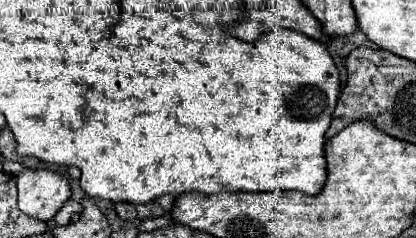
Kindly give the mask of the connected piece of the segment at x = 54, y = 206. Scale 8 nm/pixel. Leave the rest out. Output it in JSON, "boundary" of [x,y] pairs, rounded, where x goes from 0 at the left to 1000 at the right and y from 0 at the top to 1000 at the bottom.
{"boundary":[[[63,714],[43,748],[43,874],[101,933],[115,933],[135,908],[144,866],[168,832],[168,773],[154,739],[125,714]]]}

